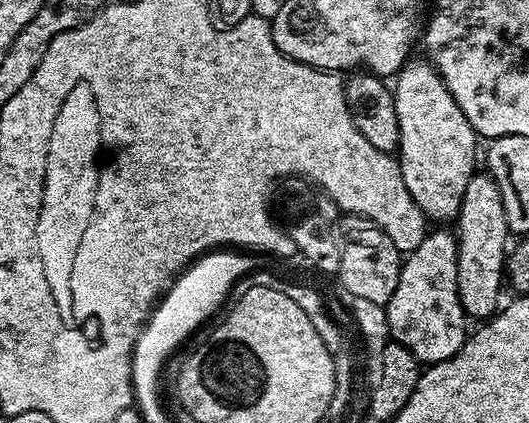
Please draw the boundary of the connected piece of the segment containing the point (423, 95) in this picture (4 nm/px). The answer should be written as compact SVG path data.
M409 60L394 81L392 98L394 107L398 111L398 131L400 132L398 160L402 179L406 183L406 191L410 191L416 207L423 211L429 222L448 223L460 214L462 194L466 191L466 183L470 183L472 174L477 172L476 141L478 142L478 135L470 127L466 115L462 115L462 107L454 103L454 95L450 95L446 83L438 75L431 61L416 60Z

